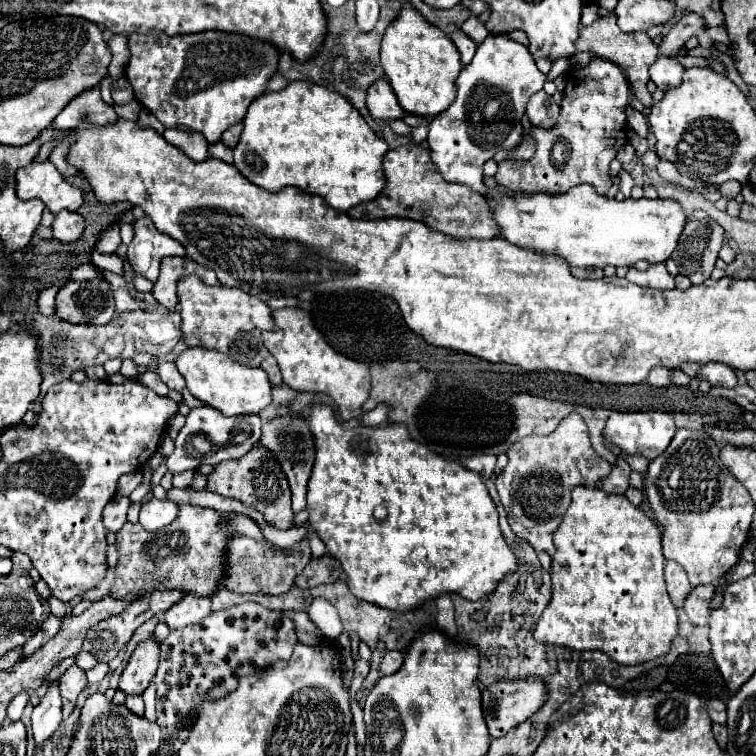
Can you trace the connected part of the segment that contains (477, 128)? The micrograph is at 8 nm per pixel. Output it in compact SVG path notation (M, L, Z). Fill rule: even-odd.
M504 34L488 36L482 44L478 44L472 62L462 68L456 80L458 90L454 102L430 122L430 158L438 174L442 174L446 182L462 184L484 194L484 162L490 160L498 150L510 150L520 144L522 114L528 98L542 90L546 80L553 81L567 72L570 65L570 59L559 58L548 74L542 74L536 68L530 50ZM474 138L478 138L478 142Z

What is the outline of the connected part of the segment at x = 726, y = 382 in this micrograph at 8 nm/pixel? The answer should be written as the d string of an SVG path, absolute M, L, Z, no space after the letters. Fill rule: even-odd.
M706 364L706 366L702 366L698 376L708 380L712 386L724 386L724 388L736 388L738 386L736 372L724 364Z

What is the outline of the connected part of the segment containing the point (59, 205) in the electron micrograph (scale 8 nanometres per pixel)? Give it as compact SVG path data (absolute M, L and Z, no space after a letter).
M50 160L20 168L16 172L16 194L22 200L40 198L54 214L60 210L78 210L84 200L84 192L68 184Z

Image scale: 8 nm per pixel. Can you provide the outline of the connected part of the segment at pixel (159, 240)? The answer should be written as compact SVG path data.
M148 216L138 218L134 222L134 240L126 252L126 260L134 272L156 282L164 256L186 256L186 250L174 238L158 232Z

